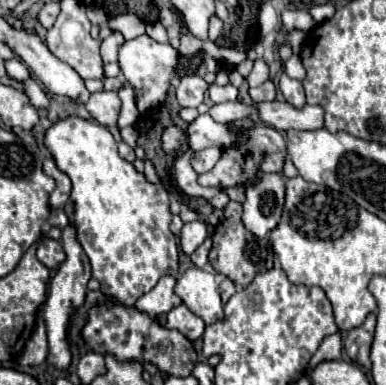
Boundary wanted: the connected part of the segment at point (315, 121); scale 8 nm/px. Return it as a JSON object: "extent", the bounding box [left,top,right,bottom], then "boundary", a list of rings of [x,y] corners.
{"extent":[252,101,324,131],"boundary":[[[268,101],[268,103],[252,103],[258,113],[258,119],[264,125],[270,125],[278,131],[288,129],[320,129],[324,125],[324,111],[314,105],[306,105],[304,109],[294,109],[284,101]]]}

